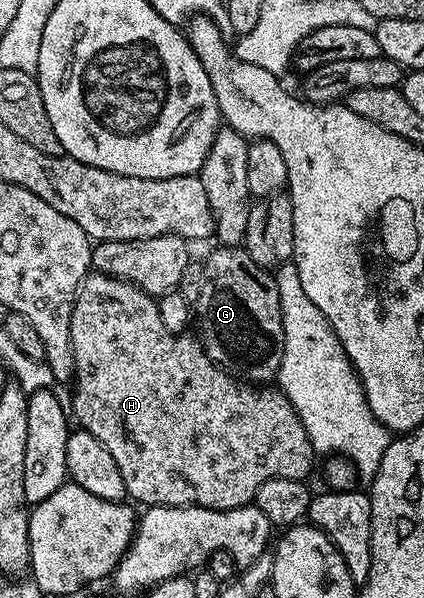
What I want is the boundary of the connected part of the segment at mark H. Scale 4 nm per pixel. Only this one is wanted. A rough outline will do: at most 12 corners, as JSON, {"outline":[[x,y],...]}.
{"outline":[[95,270],[71,415],[137,505],[231,512],[309,479],[279,387]]}

